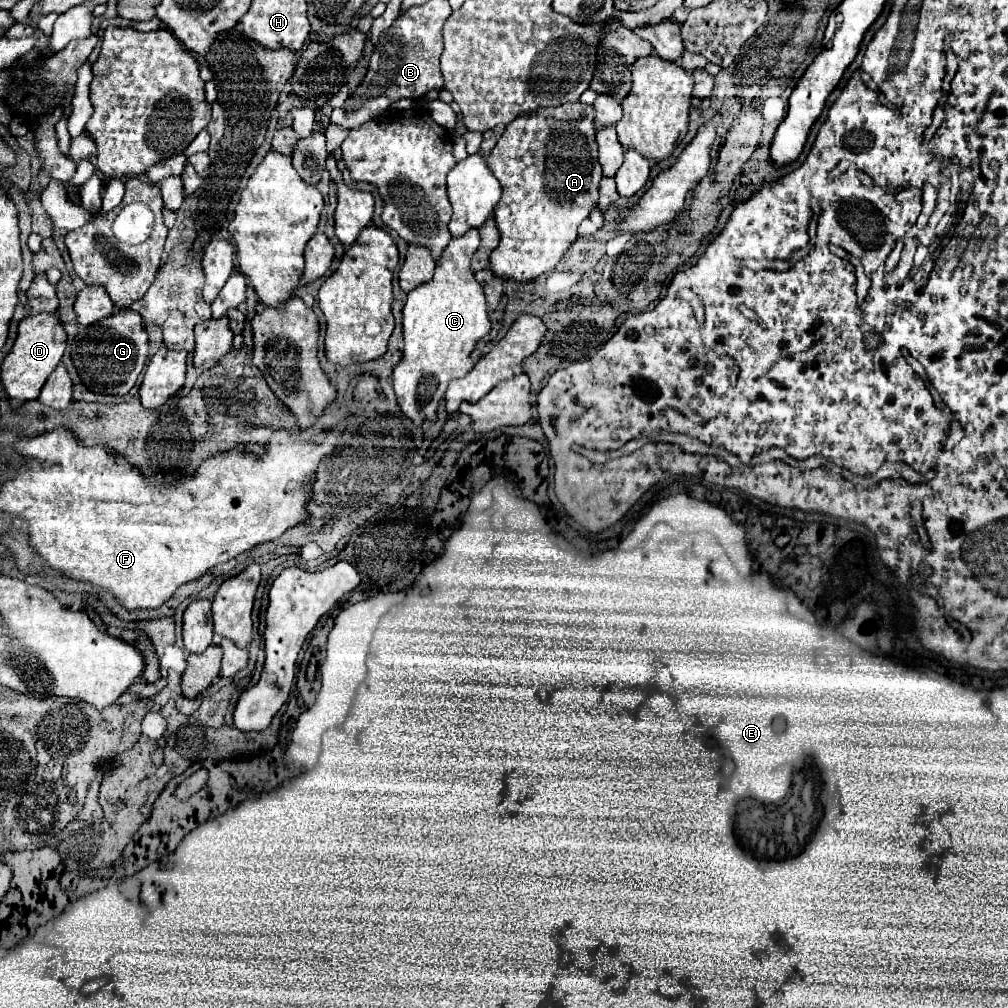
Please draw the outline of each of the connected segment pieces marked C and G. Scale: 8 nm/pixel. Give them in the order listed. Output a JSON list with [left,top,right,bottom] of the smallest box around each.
[[393,228,491,426],[71,310,147,396]]

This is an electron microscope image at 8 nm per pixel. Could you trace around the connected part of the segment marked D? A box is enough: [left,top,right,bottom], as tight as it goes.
[1,312,67,408]

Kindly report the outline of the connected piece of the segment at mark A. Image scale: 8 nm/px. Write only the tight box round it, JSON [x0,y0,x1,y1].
[487,102,601,282]

